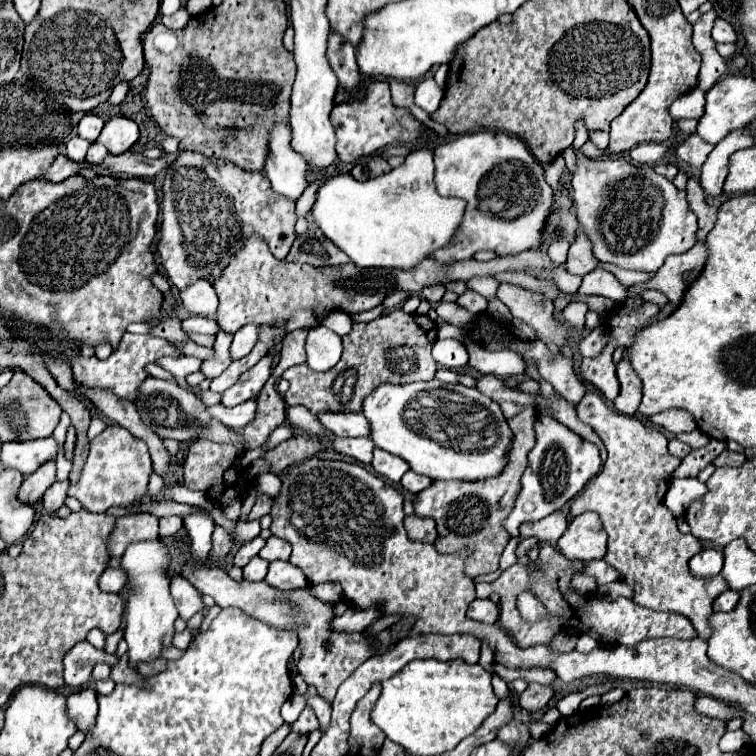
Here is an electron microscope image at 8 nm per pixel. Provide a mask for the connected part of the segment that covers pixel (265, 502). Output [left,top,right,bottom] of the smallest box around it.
[248,496,272,520]

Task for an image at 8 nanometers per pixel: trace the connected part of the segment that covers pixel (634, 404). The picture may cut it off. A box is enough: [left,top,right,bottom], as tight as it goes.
[614,358,642,416]

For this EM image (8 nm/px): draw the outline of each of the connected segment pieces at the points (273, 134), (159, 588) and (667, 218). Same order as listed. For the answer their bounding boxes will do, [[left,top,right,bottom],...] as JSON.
[[264,122,308,200],[120,540,178,662],[572,150,696,272]]

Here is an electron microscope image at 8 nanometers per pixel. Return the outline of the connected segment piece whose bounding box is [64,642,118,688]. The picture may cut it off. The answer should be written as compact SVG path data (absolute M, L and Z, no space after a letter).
M78 642L64 656L64 680L66 680L66 684L74 686L74 688L86 686L96 662L108 662L110 666L114 666L118 662L118 656L106 654L104 650L96 650L88 642Z

